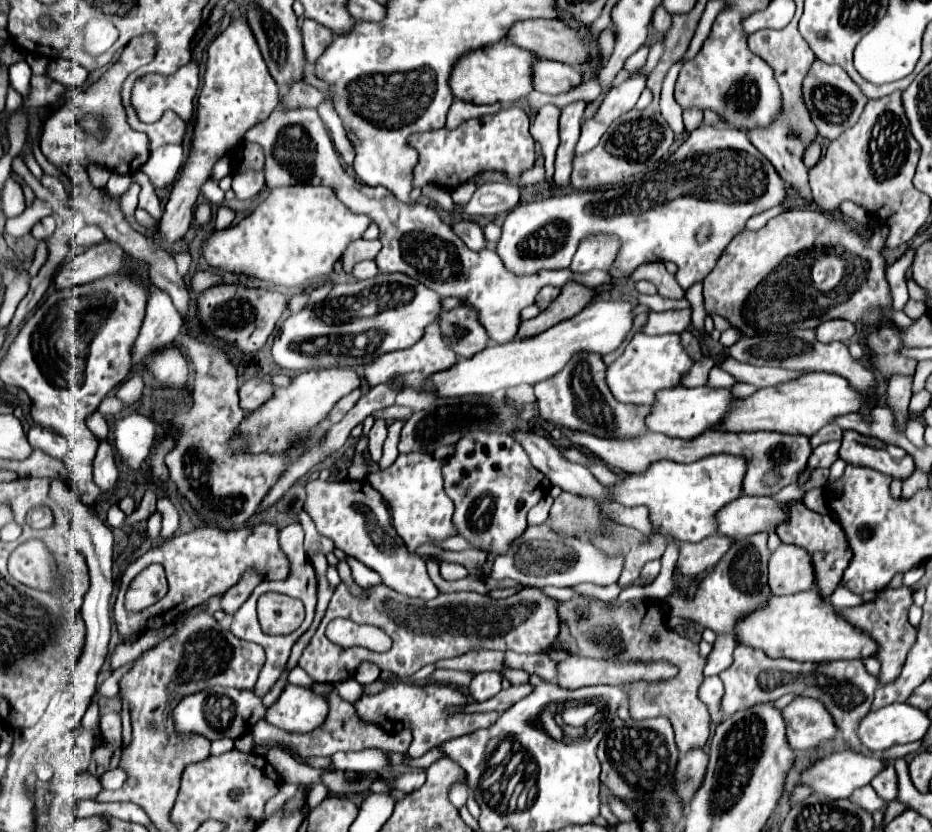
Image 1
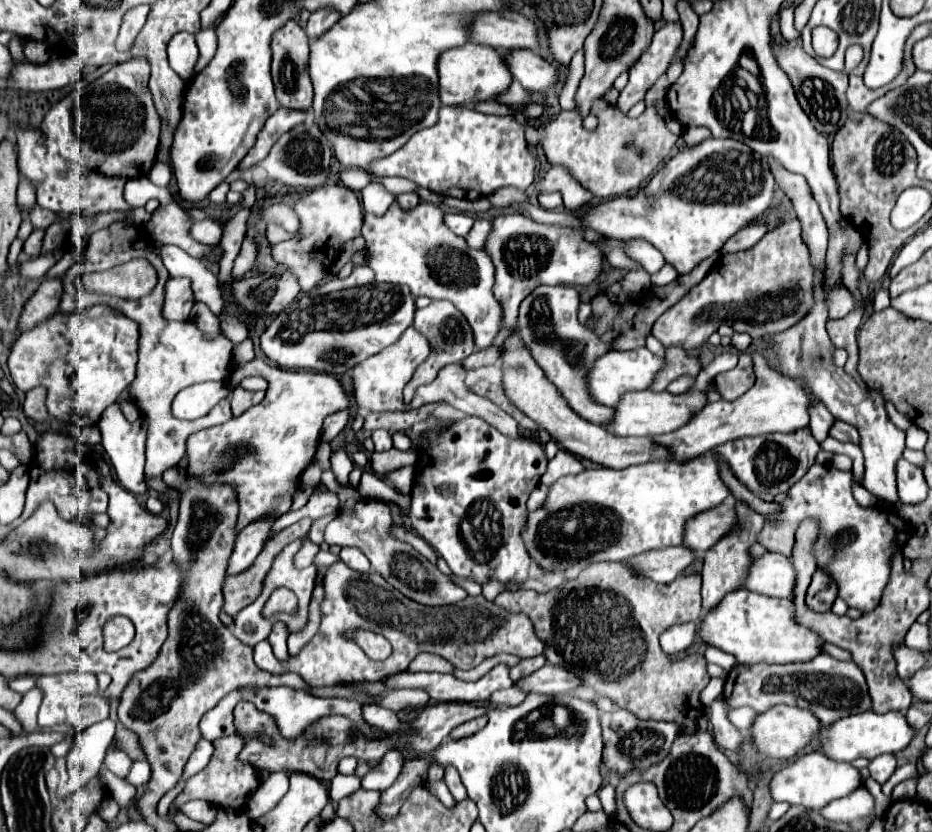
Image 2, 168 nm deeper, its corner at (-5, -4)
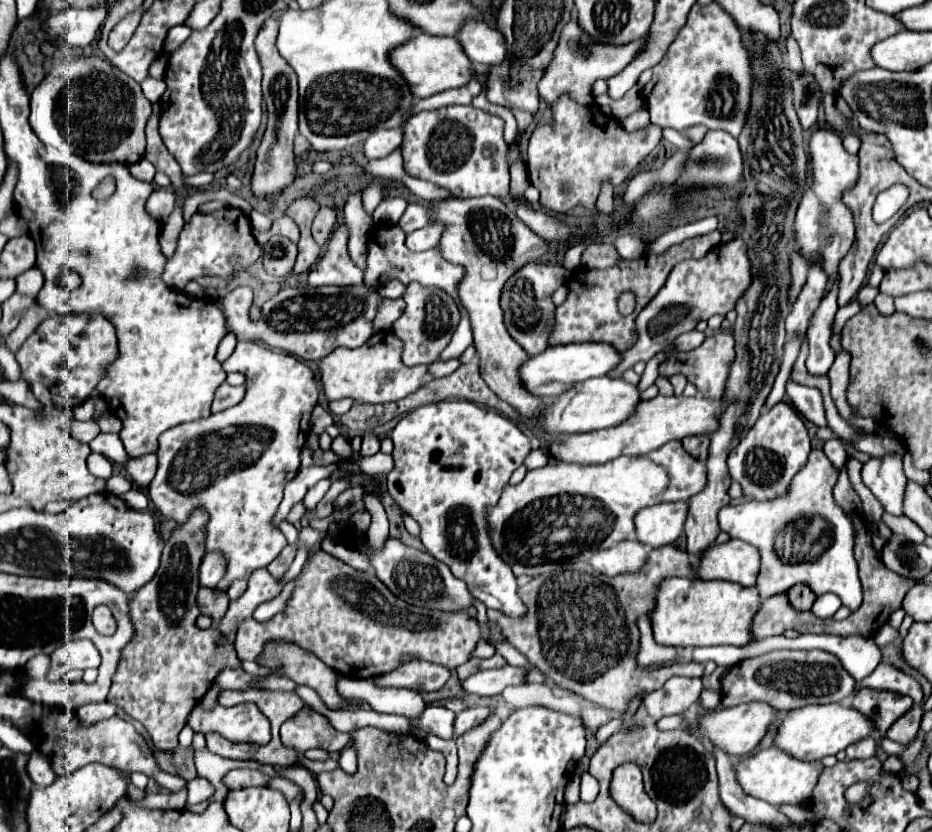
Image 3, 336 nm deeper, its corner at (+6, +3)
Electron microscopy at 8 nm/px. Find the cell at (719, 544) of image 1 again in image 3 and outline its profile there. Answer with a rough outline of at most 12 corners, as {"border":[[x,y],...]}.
{"border":[[624,540],[590,558],[606,576],[638,572],[646,546]]}

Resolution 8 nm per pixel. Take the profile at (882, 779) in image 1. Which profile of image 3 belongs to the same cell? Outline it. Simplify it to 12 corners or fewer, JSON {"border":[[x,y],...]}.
{"border":[[864,738],[846,750],[846,758],[872,758],[876,740]]}

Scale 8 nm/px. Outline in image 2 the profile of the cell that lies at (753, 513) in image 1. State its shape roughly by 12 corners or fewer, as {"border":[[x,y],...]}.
{"border":[[721,503],[687,523],[685,543],[705,553],[735,529],[735,505]]}

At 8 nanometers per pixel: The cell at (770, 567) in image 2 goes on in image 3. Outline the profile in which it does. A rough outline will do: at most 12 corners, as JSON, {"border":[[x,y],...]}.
{"border":[[742,540],[692,558],[702,580],[754,586],[760,554]]}

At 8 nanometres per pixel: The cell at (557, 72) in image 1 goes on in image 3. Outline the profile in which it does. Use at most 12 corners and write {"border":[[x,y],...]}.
{"border":[[480,18],[456,38],[472,64],[506,58],[504,36]]}

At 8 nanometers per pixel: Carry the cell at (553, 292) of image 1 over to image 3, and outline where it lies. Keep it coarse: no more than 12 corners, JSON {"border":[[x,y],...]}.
{"border":[[534,262],[504,284],[508,334],[532,356],[548,348],[556,288],[570,272]]}

